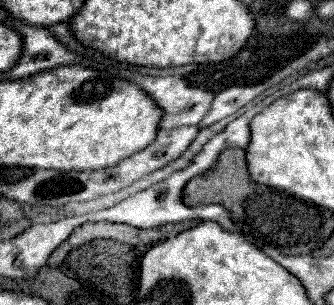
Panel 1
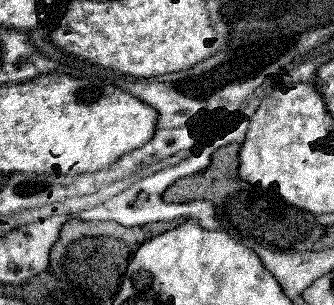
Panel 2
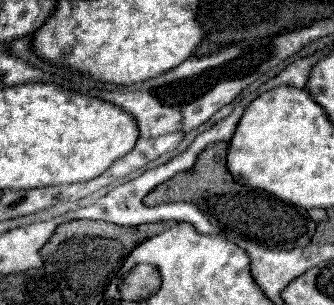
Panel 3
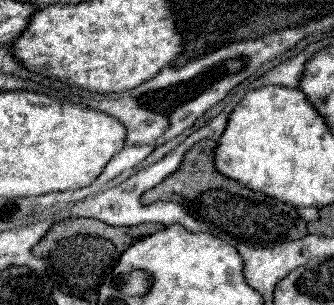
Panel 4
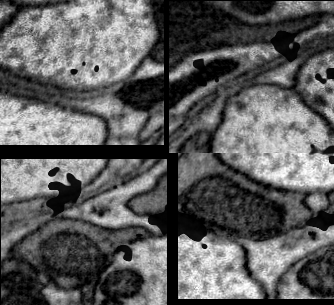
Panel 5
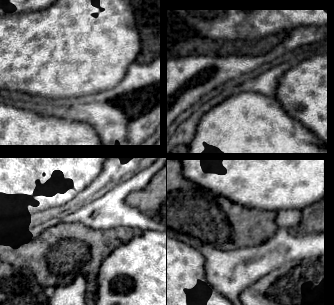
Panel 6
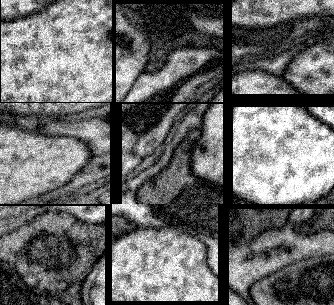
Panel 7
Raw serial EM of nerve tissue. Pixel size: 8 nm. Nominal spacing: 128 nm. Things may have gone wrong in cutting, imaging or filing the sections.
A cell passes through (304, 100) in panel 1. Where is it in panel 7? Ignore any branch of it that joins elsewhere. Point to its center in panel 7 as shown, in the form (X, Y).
(256, 139)

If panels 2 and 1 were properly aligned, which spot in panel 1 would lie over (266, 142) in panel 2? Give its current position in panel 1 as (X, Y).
(266, 143)

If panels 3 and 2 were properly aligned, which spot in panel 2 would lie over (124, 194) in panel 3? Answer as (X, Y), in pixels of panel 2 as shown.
(123, 193)

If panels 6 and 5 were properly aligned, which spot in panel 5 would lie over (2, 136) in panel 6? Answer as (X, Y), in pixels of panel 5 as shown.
(5, 134)

